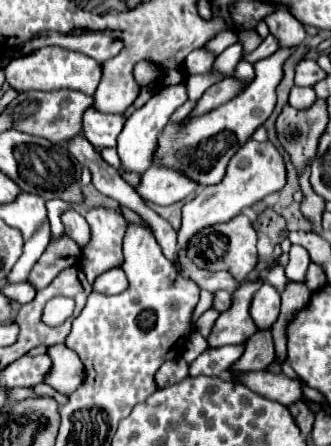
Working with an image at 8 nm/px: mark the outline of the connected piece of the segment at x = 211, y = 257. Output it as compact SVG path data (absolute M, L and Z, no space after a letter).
M240 214L236 218L232 218L230 222L224 224L214 224L214 226L206 226L204 230L200 230L200 234L192 236L192 242L188 242L188 250L186 250L188 258L192 258L194 264L206 264L208 270L218 272L218 270L226 270L230 272L238 282L244 282L248 278L248 274L256 268L258 264L258 254L256 254L256 230L252 228L252 222Z

